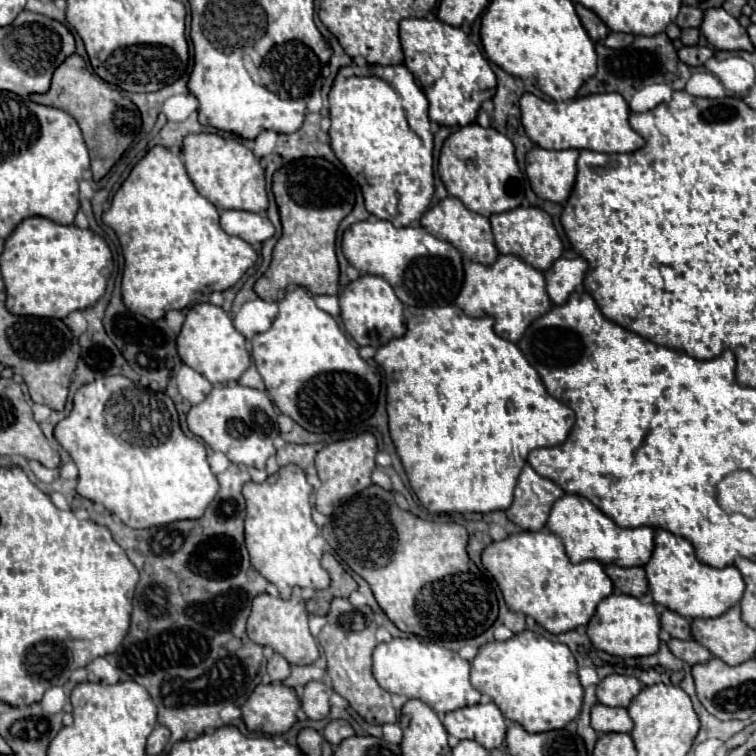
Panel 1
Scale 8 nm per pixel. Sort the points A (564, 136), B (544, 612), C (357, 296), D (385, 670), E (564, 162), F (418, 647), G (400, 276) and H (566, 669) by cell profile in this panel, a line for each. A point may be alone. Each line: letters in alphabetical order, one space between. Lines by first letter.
A
B
C
D F
E
G
H

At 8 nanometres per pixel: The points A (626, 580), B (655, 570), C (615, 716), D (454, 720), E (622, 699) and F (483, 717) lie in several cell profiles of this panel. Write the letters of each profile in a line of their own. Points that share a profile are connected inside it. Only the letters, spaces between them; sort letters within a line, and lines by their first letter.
A
B
C
D F
E

